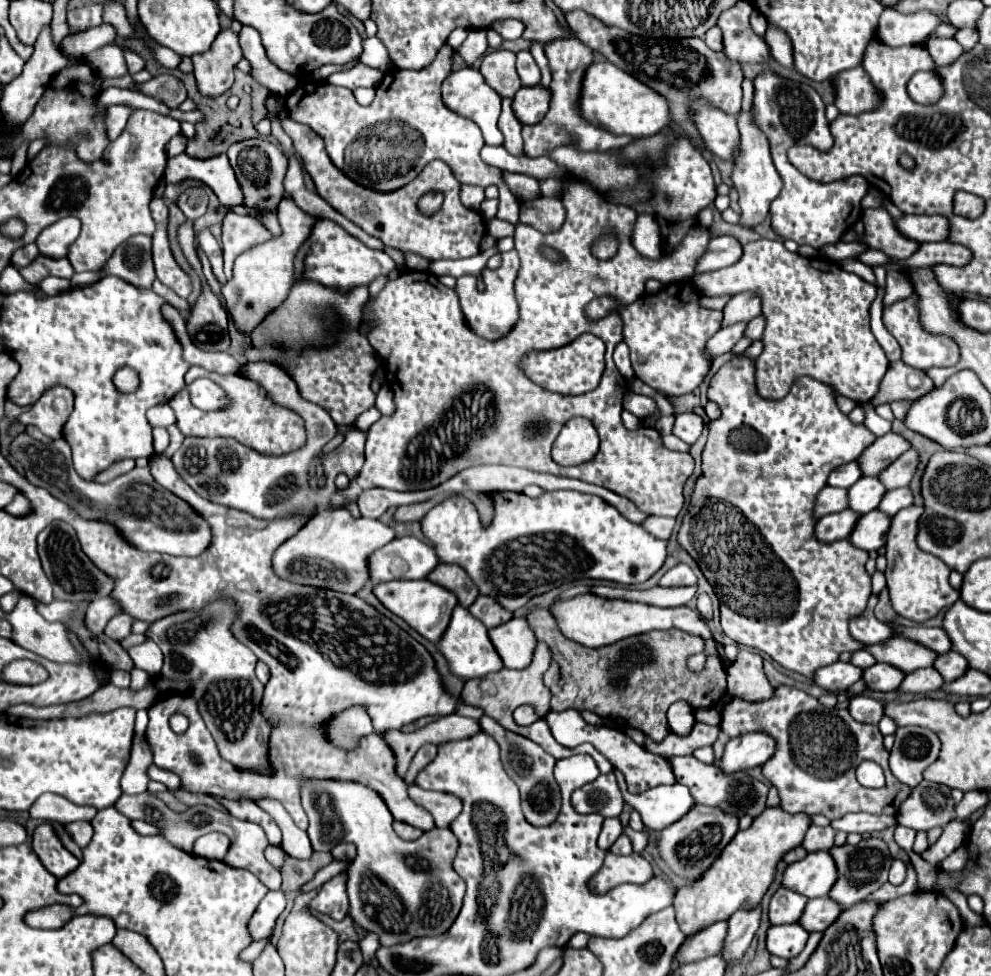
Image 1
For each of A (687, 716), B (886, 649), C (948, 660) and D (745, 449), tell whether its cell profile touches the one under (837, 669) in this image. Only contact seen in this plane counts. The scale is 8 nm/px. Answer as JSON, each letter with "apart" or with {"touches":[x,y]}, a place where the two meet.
{"A":"apart","B":"apart","C":"apart","D":{"touches":[821,667]}}

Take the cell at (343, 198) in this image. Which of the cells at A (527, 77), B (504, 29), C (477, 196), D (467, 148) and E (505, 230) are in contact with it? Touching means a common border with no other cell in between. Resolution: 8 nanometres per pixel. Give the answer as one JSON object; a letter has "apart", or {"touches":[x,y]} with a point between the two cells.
{"A":"apart","B":"apart","C":{"touches":[463,203]},"D":{"touches":[362,184]},"E":{"touches":[486,226]}}

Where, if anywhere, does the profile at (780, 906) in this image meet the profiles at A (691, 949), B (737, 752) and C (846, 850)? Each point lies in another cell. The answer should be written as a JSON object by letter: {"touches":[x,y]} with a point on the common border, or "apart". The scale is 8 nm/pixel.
{"A":"apart","B":"apart","C":"apart"}

